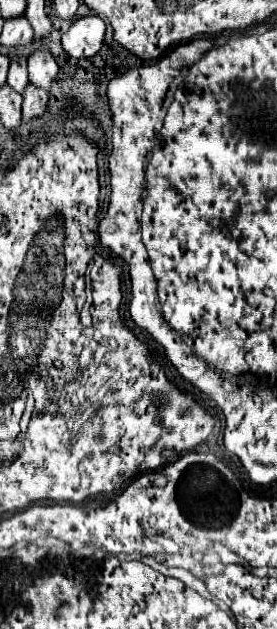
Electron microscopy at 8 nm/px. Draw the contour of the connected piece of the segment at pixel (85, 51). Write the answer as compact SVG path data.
M97 16L79 18L63 34L63 50L71 58L93 58L105 38L105 22Z

